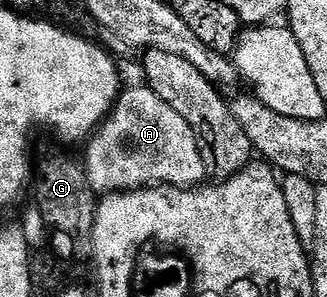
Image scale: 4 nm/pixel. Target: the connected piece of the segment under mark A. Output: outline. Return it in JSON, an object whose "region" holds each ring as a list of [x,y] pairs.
{"region":[[[146,85],[140,87],[132,87],[121,90],[119,99],[112,106],[112,110],[108,112],[108,118],[101,122],[96,128],[94,134],[87,140],[88,156],[83,156],[82,162],[88,172],[88,184],[92,186],[93,191],[97,193],[115,193],[117,191],[138,191],[142,187],[155,187],[163,185],[165,187],[195,187],[203,184],[206,179],[204,162],[202,161],[202,153],[198,153],[198,140],[194,137],[194,129],[190,129],[190,125],[186,125],[186,121],[178,113],[174,113],[174,109],[170,109],[170,105],[166,105],[166,101],[162,101],[162,97],[158,97],[158,93],[154,93]]]}

